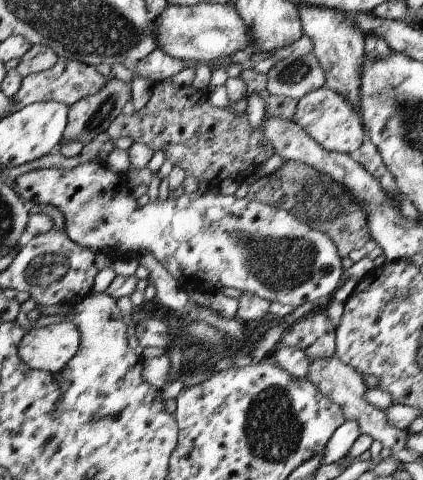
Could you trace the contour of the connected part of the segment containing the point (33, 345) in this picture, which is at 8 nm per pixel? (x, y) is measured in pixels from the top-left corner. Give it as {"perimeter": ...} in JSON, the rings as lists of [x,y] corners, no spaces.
{"perimeter":[[[74,323],[28,327],[18,343],[18,357],[34,371],[58,373],[76,355],[80,333]]]}

